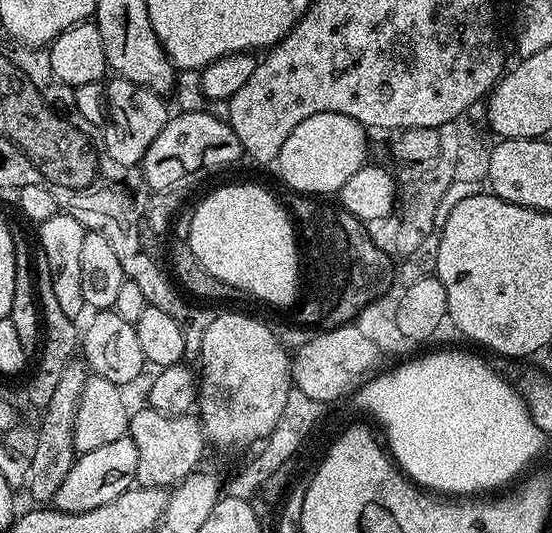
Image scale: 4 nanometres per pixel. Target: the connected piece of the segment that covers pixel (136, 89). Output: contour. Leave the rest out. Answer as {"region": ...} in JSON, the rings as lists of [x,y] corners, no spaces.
{"region":[[[119,76],[107,79],[104,87],[104,99],[108,105],[106,121],[102,127],[104,148],[112,160],[118,160],[125,168],[139,167],[146,156],[146,148],[154,144],[158,132],[168,122],[170,111],[161,95],[147,90],[142,84],[134,84],[134,80],[126,80]]]}

